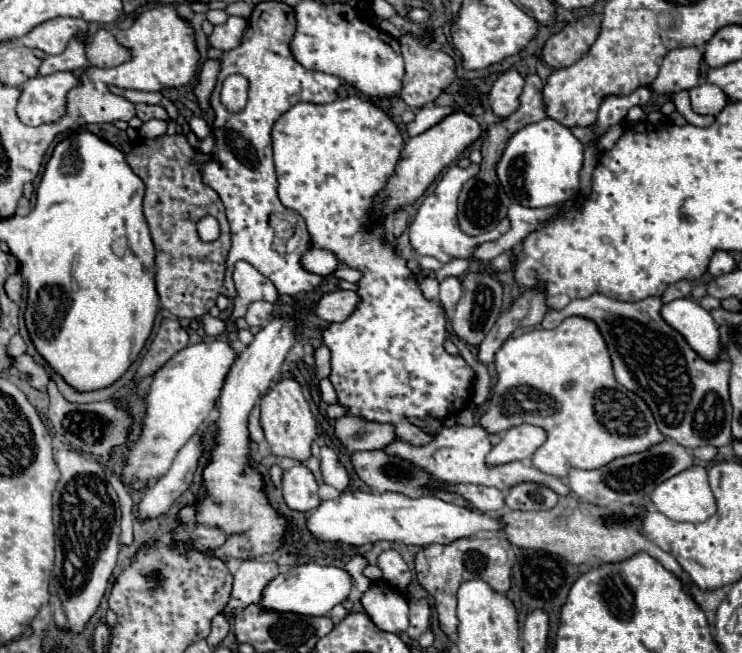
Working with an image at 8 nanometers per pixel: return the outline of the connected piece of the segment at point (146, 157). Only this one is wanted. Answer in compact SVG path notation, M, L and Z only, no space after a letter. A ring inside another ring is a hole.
M184 134L174 136L160 136L152 140L142 140L136 144L128 154L126 160L130 168L144 180L146 196L144 196L144 216L152 232L152 242L156 246L156 292L160 296L162 308L174 314L180 320L194 320L204 314L216 304L218 290L224 280L224 262L230 250L230 226L224 214L224 204L220 196L202 182L202 166L210 160L208 154L198 152L194 146L188 144ZM204 216L216 216L220 222L220 238L216 242L202 242L196 225Z

